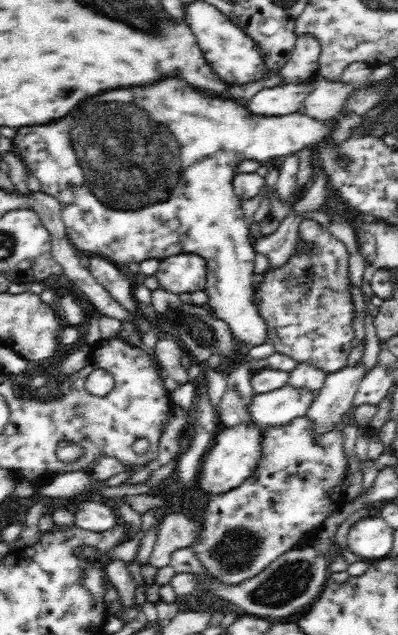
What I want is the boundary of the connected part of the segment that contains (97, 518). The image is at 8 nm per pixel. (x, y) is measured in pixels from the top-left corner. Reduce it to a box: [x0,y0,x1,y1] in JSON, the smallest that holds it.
[75,501,120,533]

